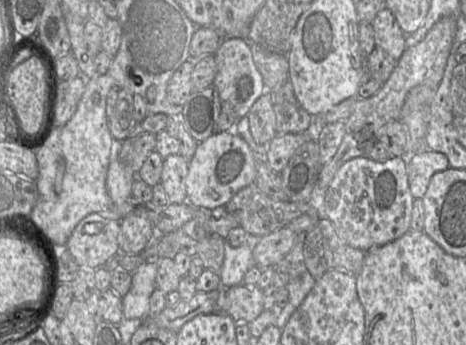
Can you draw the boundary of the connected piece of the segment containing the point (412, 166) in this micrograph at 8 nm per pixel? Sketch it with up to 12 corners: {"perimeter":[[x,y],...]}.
{"perimeter":[[441,152],[407,157],[412,196],[422,199],[431,177],[448,168]]}

